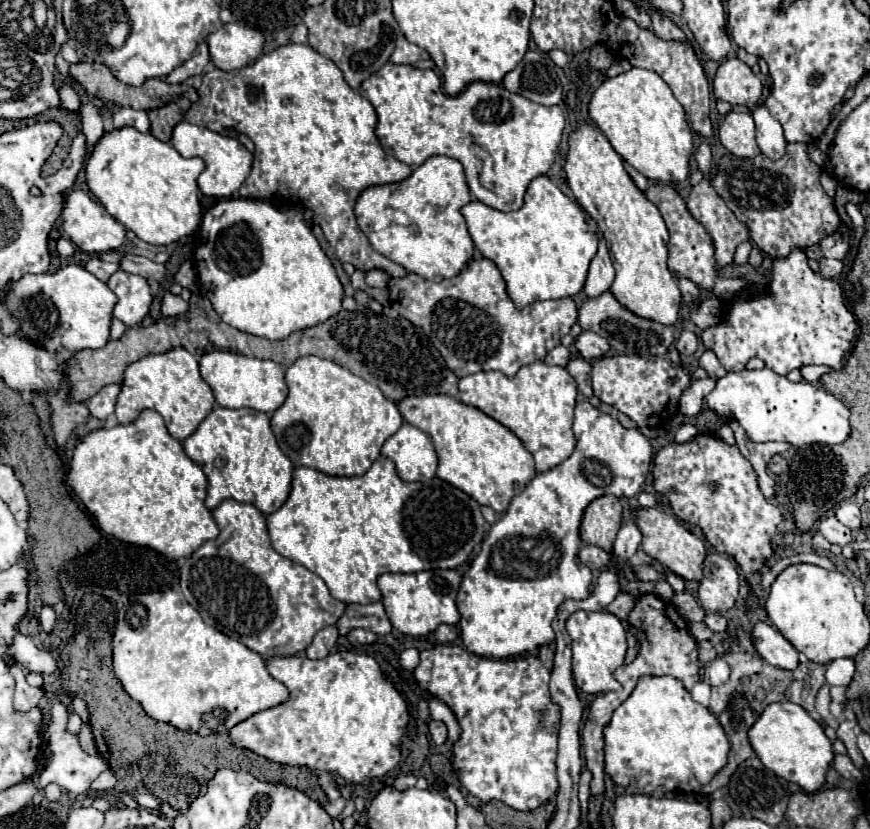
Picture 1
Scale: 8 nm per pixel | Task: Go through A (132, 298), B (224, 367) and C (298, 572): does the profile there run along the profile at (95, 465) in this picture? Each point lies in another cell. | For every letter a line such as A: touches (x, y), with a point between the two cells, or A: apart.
A: apart
B: apart
C: touches (206, 540)

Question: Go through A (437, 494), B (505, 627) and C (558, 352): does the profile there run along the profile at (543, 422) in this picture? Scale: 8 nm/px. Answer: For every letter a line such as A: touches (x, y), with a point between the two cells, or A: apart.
A: apart
B: touches (575, 443)
C: touches (552, 365)

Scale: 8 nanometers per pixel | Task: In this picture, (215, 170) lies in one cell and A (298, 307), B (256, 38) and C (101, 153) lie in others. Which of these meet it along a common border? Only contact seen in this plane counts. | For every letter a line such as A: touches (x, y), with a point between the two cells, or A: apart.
A: touches (228, 197)
B: apart
C: touches (191, 157)

